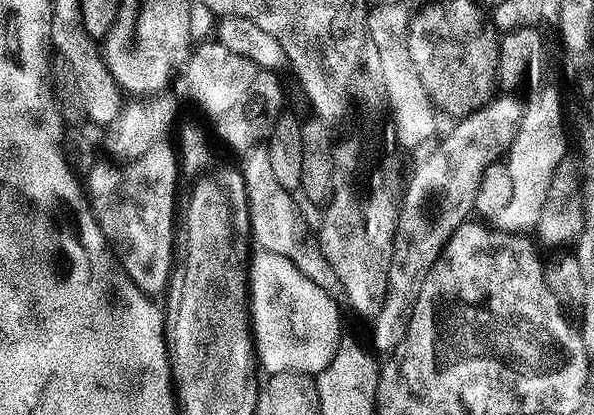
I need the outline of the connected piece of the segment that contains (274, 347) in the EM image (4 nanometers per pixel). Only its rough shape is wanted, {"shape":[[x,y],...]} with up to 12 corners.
{"shape":[[256,251],[249,324],[264,373],[320,374],[340,305],[289,258]]}

